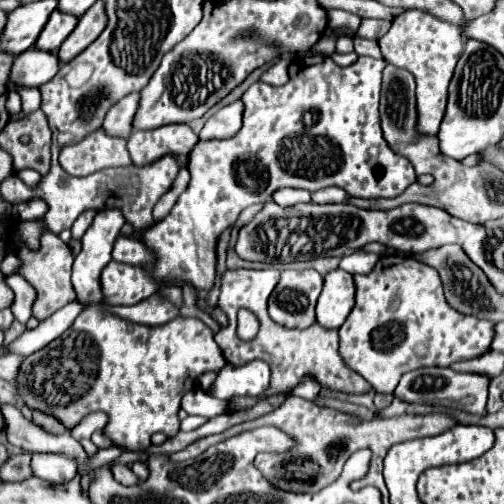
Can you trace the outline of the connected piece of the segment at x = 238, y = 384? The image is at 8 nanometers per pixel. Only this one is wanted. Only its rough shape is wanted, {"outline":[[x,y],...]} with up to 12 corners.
{"outline":[[263,360],[225,364],[213,396],[259,396],[269,388]]}

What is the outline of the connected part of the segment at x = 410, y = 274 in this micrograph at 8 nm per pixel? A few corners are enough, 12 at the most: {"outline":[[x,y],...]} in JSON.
{"outline":[[379,258],[353,276],[339,352],[375,392],[489,350],[433,268]]}

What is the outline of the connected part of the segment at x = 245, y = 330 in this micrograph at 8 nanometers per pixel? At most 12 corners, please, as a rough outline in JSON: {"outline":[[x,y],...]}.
{"outline":[[240,309],[237,335],[252,340],[259,330],[253,312]]}

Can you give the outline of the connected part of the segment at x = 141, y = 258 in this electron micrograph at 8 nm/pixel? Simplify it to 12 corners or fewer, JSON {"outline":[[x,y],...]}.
{"outline":[[117,238],[113,260],[151,266],[153,254],[135,238]]}

